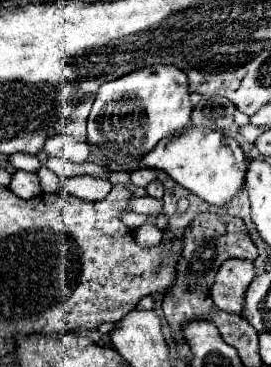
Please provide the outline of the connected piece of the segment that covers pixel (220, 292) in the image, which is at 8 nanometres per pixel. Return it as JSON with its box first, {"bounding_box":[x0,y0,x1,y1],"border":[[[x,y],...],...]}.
{"bounding_box":[209,259,255,313],"border":[[[227,259],[215,275],[209,289],[213,303],[227,313],[239,313],[243,309],[243,295],[255,277],[253,261]]]}

